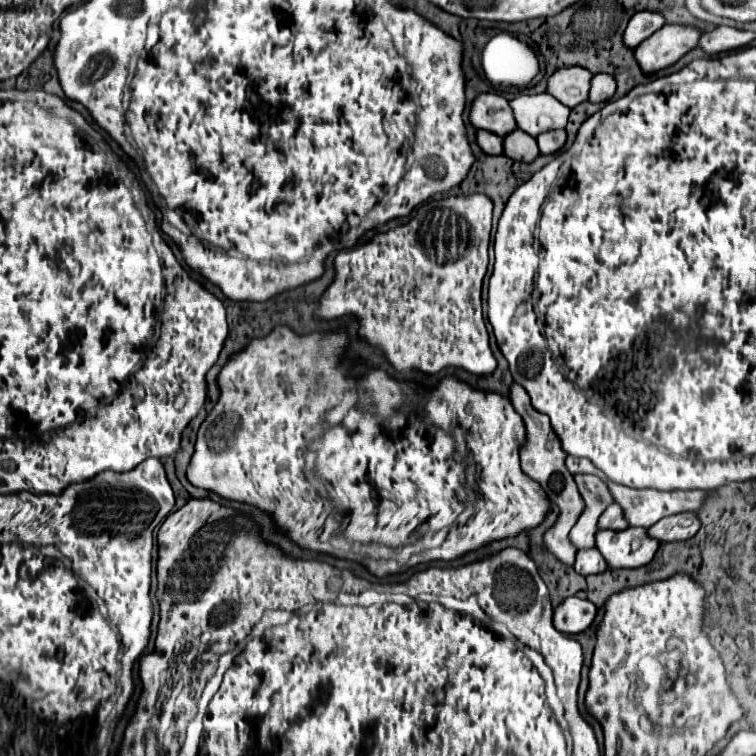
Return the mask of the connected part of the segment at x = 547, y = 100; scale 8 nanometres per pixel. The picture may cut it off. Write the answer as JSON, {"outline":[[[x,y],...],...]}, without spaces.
{"outline":[[[518,94],[510,100],[510,108],[518,128],[530,136],[564,128],[570,114],[570,108],[550,94]]]}

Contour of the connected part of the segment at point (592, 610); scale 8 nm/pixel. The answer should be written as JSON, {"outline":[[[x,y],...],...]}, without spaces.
{"outline":[[[566,598],[560,606],[554,608],[554,626],[564,634],[584,632],[596,616],[596,606],[590,600],[582,598]]]}

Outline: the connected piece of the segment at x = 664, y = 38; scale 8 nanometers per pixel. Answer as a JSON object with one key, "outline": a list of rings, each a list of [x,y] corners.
{"outline":[[[666,24],[646,38],[638,48],[634,48],[634,60],[644,70],[644,74],[654,74],[672,66],[688,50],[696,48],[698,38],[700,32],[696,28]]]}

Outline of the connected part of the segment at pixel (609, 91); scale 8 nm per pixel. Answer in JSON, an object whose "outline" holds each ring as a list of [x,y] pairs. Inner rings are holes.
{"outline":[[[594,74],[590,82],[588,102],[608,102],[616,92],[616,82],[610,74]]]}

